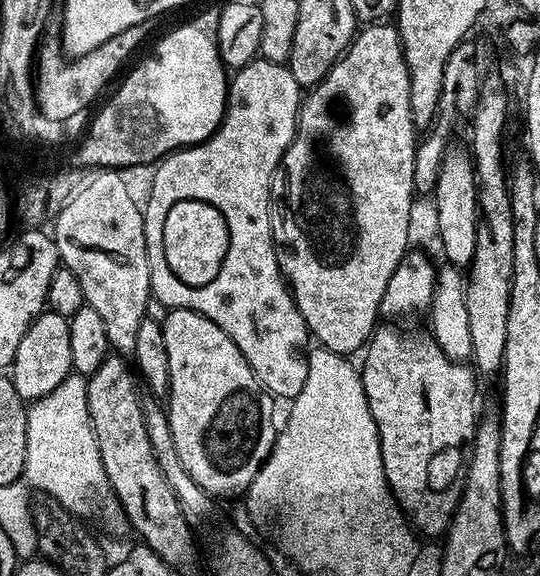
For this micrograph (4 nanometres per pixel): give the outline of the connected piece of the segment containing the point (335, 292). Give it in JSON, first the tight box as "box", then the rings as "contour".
{"box":[273,22,417,357],"contour":[[[371,22],[360,27],[354,40],[348,46],[340,60],[327,71],[325,78],[316,84],[302,97],[299,105],[299,121],[295,127],[295,137],[285,150],[281,165],[281,184],[283,180],[283,213],[278,213],[273,224],[277,262],[295,297],[295,305],[305,318],[308,333],[315,336],[322,347],[328,348],[338,356],[350,357],[351,352],[358,353],[371,339],[381,320],[381,298],[385,298],[385,290],[389,286],[389,278],[393,278],[393,270],[409,251],[407,235],[409,234],[409,214],[412,201],[417,196],[414,184],[414,158],[417,145],[417,129],[411,113],[411,75],[407,69],[407,59],[403,57],[403,43],[399,37],[399,29],[391,22]]]}

